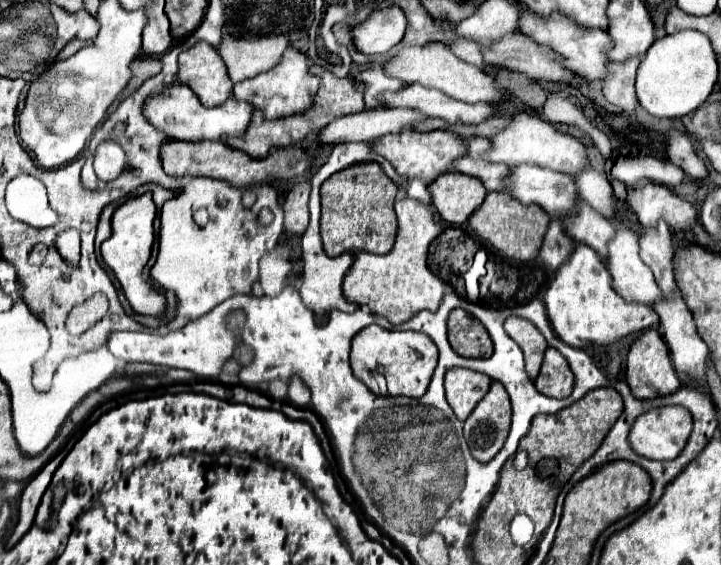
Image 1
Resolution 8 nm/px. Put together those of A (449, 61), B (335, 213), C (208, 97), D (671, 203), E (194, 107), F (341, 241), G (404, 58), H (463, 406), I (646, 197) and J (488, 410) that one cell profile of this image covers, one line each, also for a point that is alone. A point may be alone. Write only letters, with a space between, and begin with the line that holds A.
A G
B F
C
D I
E
H
J

